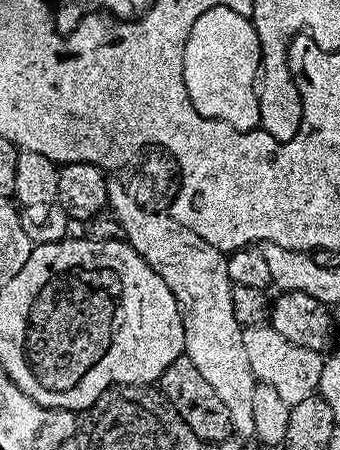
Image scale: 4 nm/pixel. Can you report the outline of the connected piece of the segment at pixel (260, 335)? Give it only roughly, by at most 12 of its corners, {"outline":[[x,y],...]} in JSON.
{"outline":[[270,324],[247,327],[257,383],[288,406],[319,391],[324,358]]}

